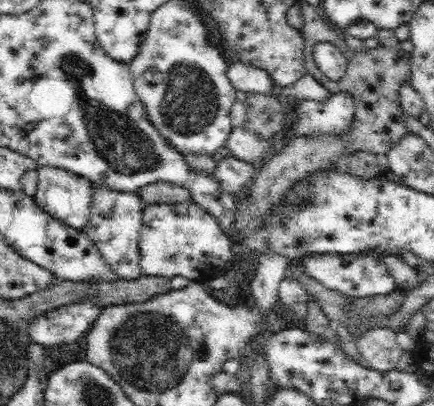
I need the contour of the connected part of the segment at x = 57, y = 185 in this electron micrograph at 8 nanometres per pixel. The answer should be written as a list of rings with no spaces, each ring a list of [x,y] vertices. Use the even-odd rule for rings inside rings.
[[[42,166],[35,172],[38,174],[38,190],[34,197],[37,207],[41,207],[42,212],[55,216],[69,227],[83,231],[90,220],[89,208],[94,196],[92,181],[55,166]]]

